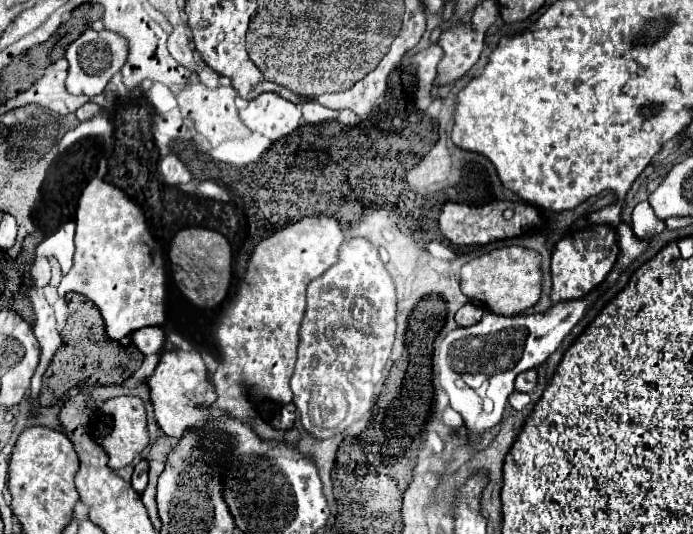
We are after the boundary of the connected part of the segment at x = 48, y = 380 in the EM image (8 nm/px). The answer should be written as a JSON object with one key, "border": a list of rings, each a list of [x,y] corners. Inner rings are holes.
{"border":[[[68,293],[66,301],[68,301],[70,317],[66,321],[66,327],[62,329],[62,345],[52,357],[52,363],[42,379],[42,393],[38,401],[44,407],[54,405],[68,389],[82,383],[120,385],[144,363],[144,355],[132,343],[122,345],[120,341],[114,341],[106,335],[106,325],[102,321],[102,315],[90,299],[76,293]]]}

